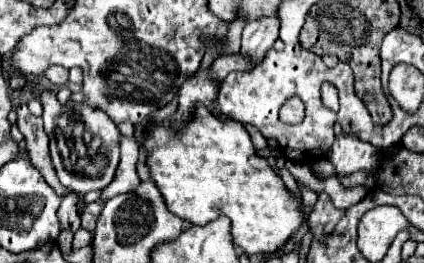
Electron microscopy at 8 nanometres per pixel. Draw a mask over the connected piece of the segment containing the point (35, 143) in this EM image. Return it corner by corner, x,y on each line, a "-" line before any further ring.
18,105
18,129
26,139
26,147
30,153
30,162
38,167
42,177
54,187
54,191
64,199
70,191
60,185
50,158
49,137
44,131
42,119
28,111
28,105

